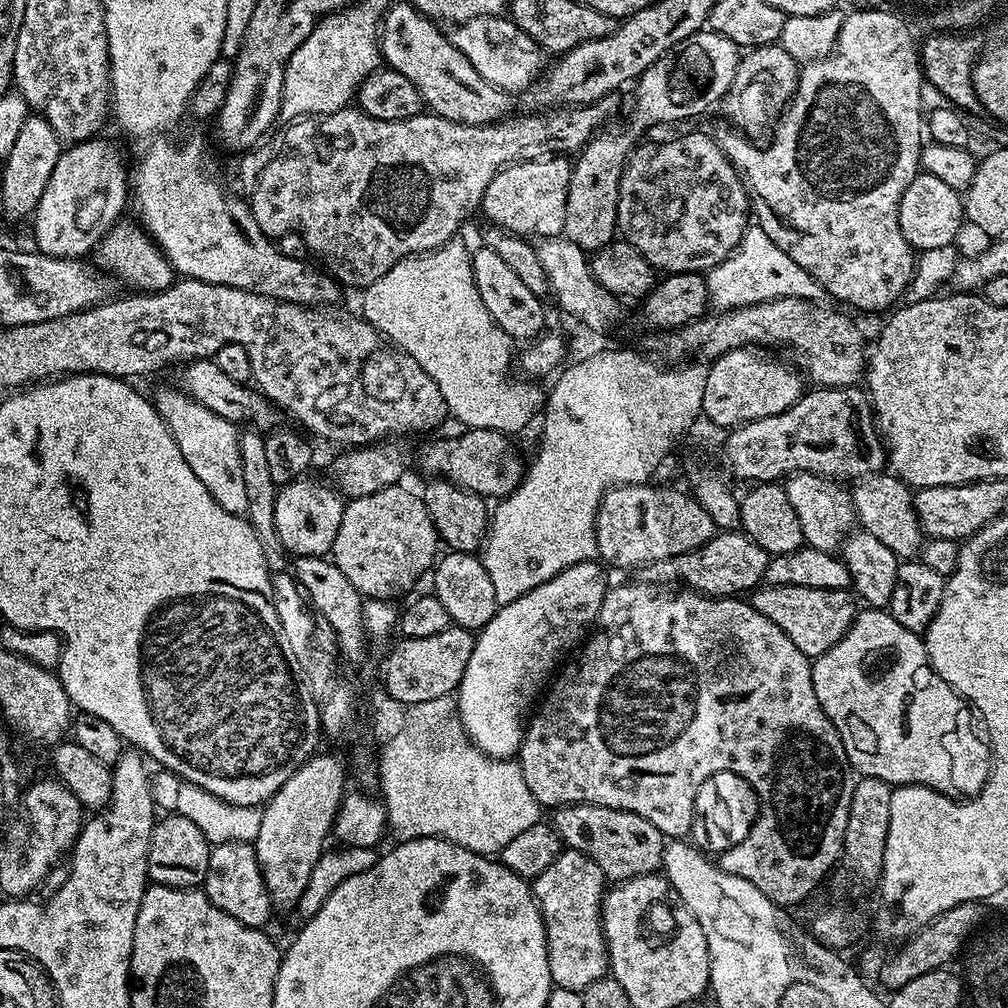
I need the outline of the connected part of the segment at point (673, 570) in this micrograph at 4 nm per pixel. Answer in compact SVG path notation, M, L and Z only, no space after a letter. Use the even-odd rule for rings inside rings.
M720 530L702 546L681 556L671 556L668 560L651 565L650 572L656 576L677 576L685 580L687 587L704 596L736 598L748 594L763 581L770 557L762 546L758 546L740 530Z

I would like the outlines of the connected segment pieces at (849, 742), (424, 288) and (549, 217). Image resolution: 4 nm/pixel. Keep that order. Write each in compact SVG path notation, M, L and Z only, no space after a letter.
M869 607L857 611L856 618L852 621L847 634L834 647L826 650L826 654L822 654L812 660L812 681L814 682L814 694L818 694L818 702L822 706L822 710L830 718L834 730L838 730L840 741L848 755L849 765L861 777L878 778L882 782L893 786L921 784L927 788L932 788L936 792L941 792L944 796L951 796L953 798L971 798L977 796L983 790L984 784L988 781L988 773L992 771L992 758L985 737L981 735L978 728L978 733L976 733L976 728L972 725L973 713L970 711L969 705L963 696L958 695L932 669L932 663L928 661L928 655L924 649L923 639L917 633L906 630L906 626L902 626L902 622L895 620L891 612Z
M453 238L448 241L448 243L443 244L441 248L435 248L433 252L421 252L414 256L407 256L404 260L399 260L395 266L393 266L390 270L386 270L386 274L382 274L382 278L378 278L378 282L374 282L368 288L363 289L362 296L364 296L364 309L362 309L362 315L368 323L372 324L373 326L380 331L380 335L384 337L385 340L391 342L395 347L399 348L400 351L405 352L406 354L410 354L410 358L414 358L414 362L418 362L418 366L422 366L422 370L426 370L426 374L430 374L430 378L434 378L434 382L438 386L438 390L442 390L442 398L446 398L446 406L448 407L449 413L453 417L457 416L458 419L464 423L463 427L465 429L469 428L485 428L486 430L494 430L495 432L503 432L505 434L513 434L512 432L520 432L523 430L524 427L527 426L528 423L531 422L532 419L537 419L538 413L541 411L542 405L546 399L546 392L545 389L542 387L539 388L539 383L533 382L531 379L528 378L519 378L520 380L515 380L514 377L508 373L508 367L513 367L514 364L514 352L512 356L512 347L514 347L514 341L511 336L506 335L501 328L498 326L498 322L494 322L494 318L490 318L490 310L486 310L486 306L482 302L482 294L478 294L478 286L476 285L476 275L472 273L472 258L470 255L470 248L467 248L466 245L460 241L460 238Z
M552 154L549 160L533 158L503 168L486 186L482 213L489 225L513 232L523 238L547 238L561 235L566 216L566 194L570 186L573 161L564 154Z

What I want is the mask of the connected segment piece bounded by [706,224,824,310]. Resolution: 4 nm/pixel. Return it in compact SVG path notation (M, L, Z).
M758 224L749 225L739 246L726 259L709 269L706 278L709 303L718 310L744 308L746 305L761 304L782 297L819 301L824 294L817 280L807 274L784 250L774 245Z

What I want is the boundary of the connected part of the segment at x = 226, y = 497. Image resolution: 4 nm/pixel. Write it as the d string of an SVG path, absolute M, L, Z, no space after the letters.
M179 387L160 388L154 395L156 413L166 422L174 442L178 442L178 450L182 450L182 458L186 458L186 466L198 474L198 482L206 486L208 493L222 506L222 510L233 512L236 516L244 516L248 510L245 483L243 481L242 458L239 452L239 435L237 425L230 423L226 418L218 418L214 410L206 410L194 398L190 398Z

